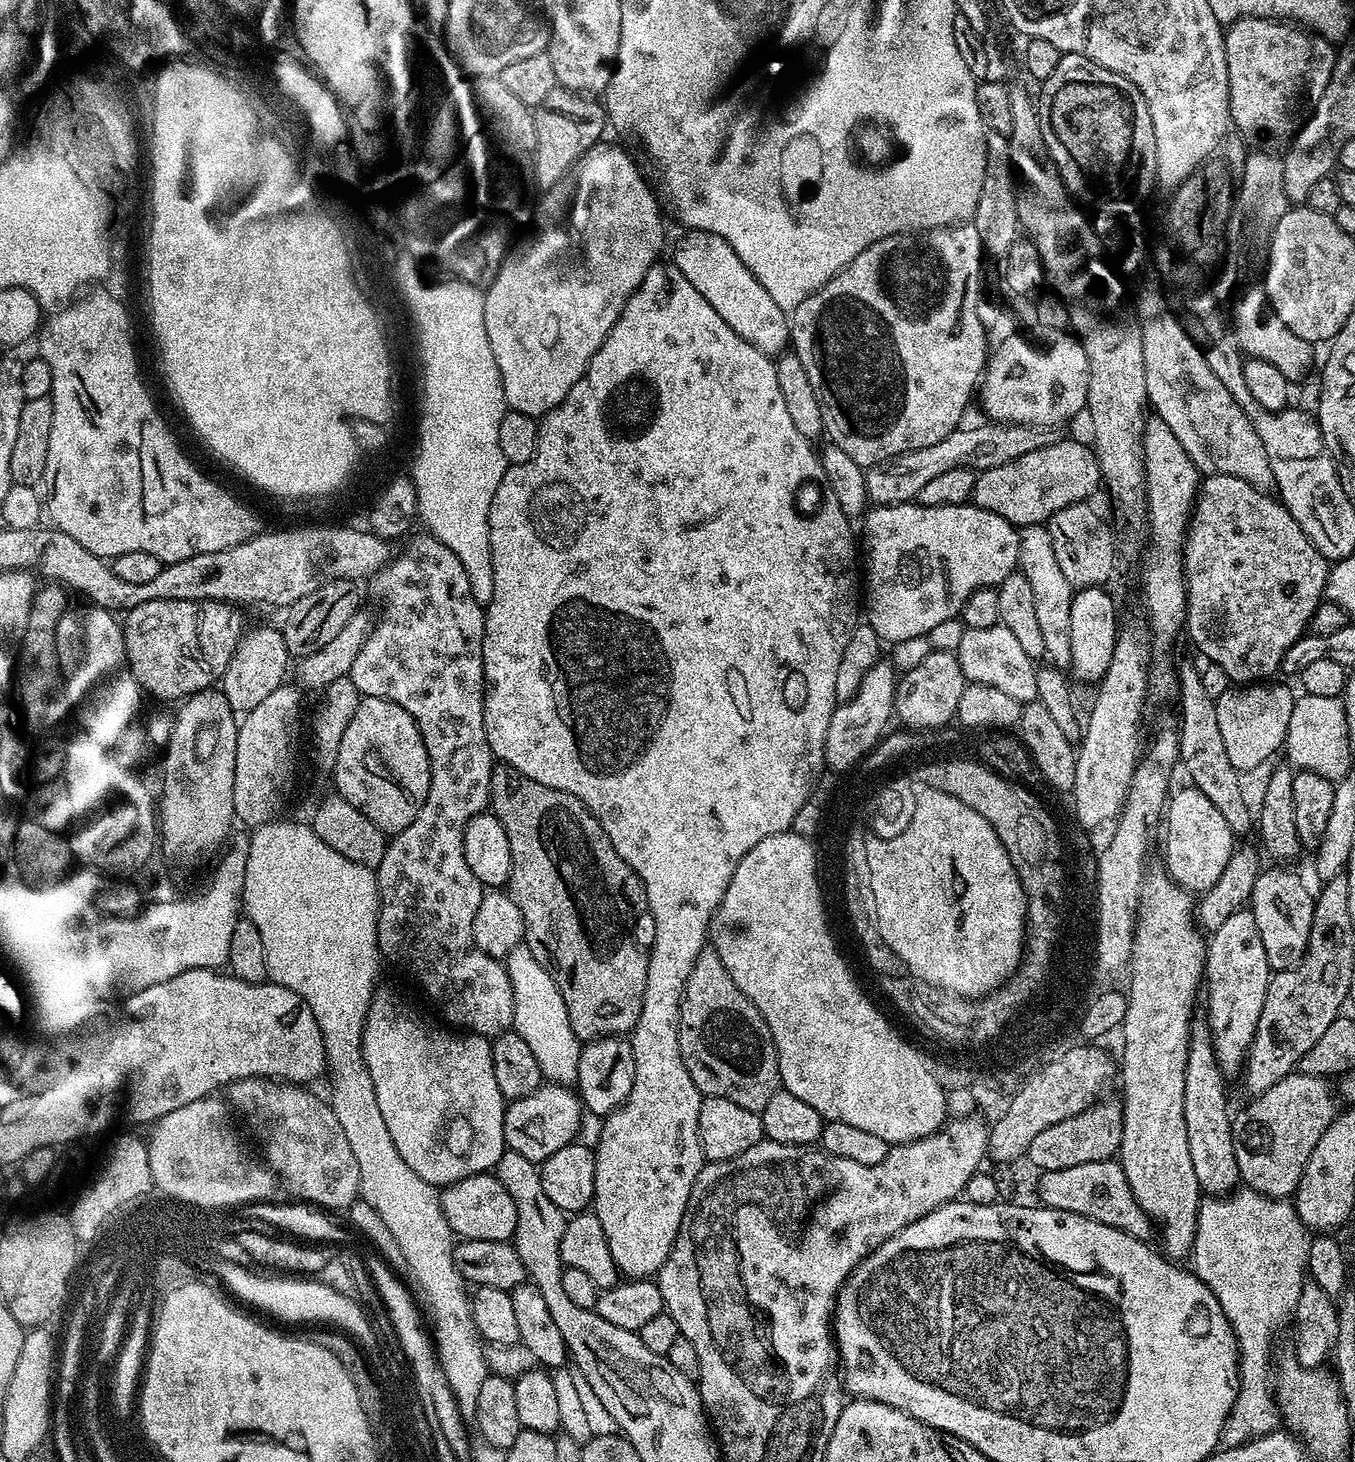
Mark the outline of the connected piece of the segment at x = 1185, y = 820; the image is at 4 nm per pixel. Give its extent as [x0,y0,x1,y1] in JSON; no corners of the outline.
[1163,786,1234,894]

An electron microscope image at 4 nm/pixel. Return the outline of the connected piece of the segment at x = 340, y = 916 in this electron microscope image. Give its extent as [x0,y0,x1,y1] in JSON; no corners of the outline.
[242,818,490,1422]

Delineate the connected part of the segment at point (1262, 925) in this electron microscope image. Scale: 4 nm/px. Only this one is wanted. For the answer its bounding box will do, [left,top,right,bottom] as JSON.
[1250,866,1314,970]

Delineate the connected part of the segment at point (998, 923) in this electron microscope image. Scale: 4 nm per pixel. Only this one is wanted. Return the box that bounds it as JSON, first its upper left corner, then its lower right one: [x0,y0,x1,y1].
[867,790,1028,992]

